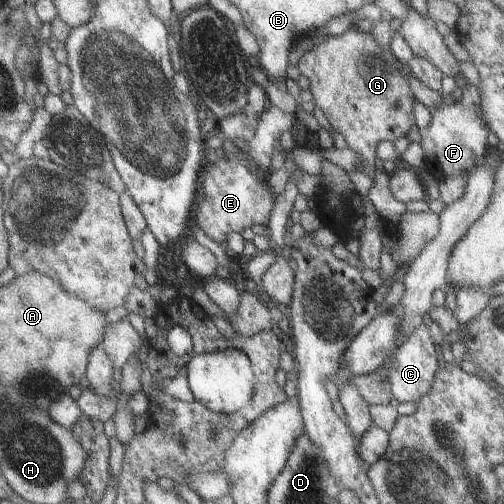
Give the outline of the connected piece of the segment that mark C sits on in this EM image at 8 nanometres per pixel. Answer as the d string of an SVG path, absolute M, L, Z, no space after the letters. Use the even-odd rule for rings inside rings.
M423 324L419 325L412 333L397 347L393 354L390 366L388 367L387 378L390 384L390 393L398 402L417 402L424 394L427 394L436 372L437 352L430 342L428 328Z

